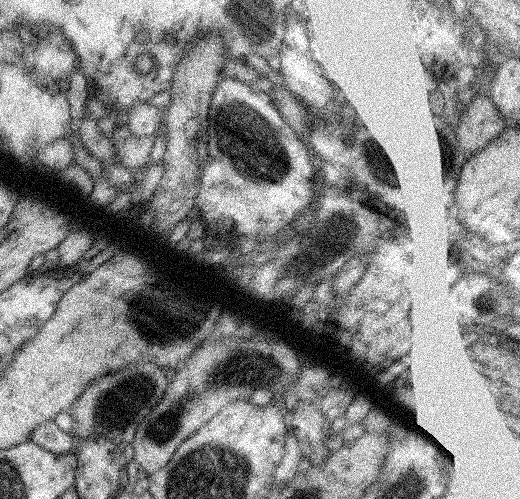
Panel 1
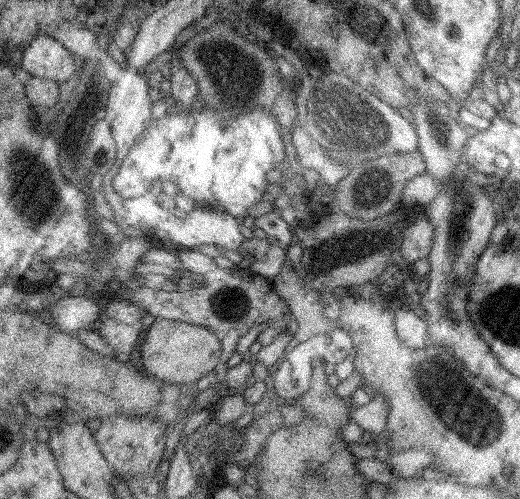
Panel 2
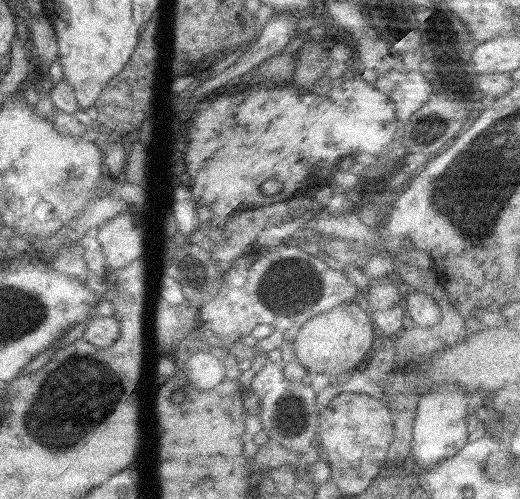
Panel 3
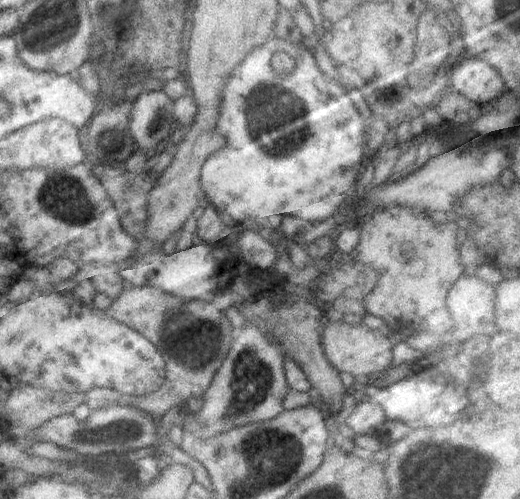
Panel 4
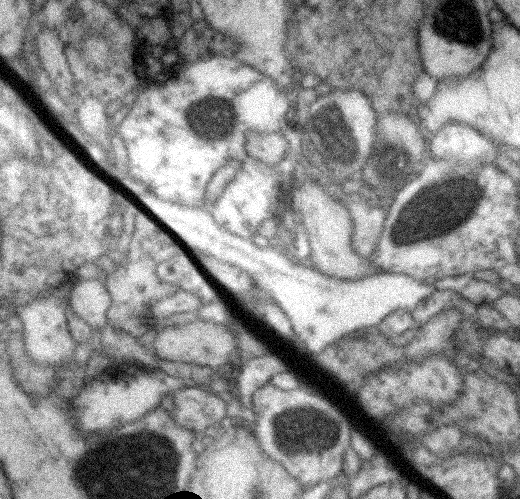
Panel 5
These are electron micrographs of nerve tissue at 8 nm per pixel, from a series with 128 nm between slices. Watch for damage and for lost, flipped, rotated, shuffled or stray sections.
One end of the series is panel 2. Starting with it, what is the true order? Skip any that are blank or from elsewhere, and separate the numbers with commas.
2, 3, 5, 4, 1

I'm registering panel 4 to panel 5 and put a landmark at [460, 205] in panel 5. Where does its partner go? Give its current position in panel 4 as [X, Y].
[41, 191]

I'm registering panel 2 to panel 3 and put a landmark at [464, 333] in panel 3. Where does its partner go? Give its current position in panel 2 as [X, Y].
[37, 332]

